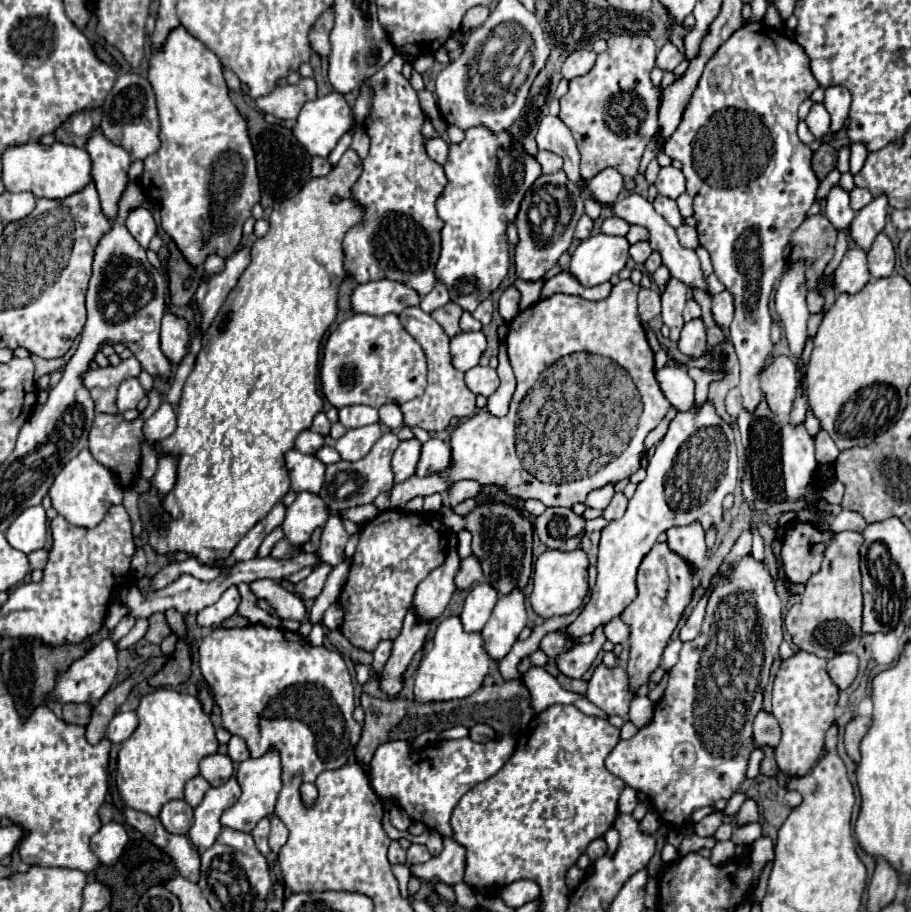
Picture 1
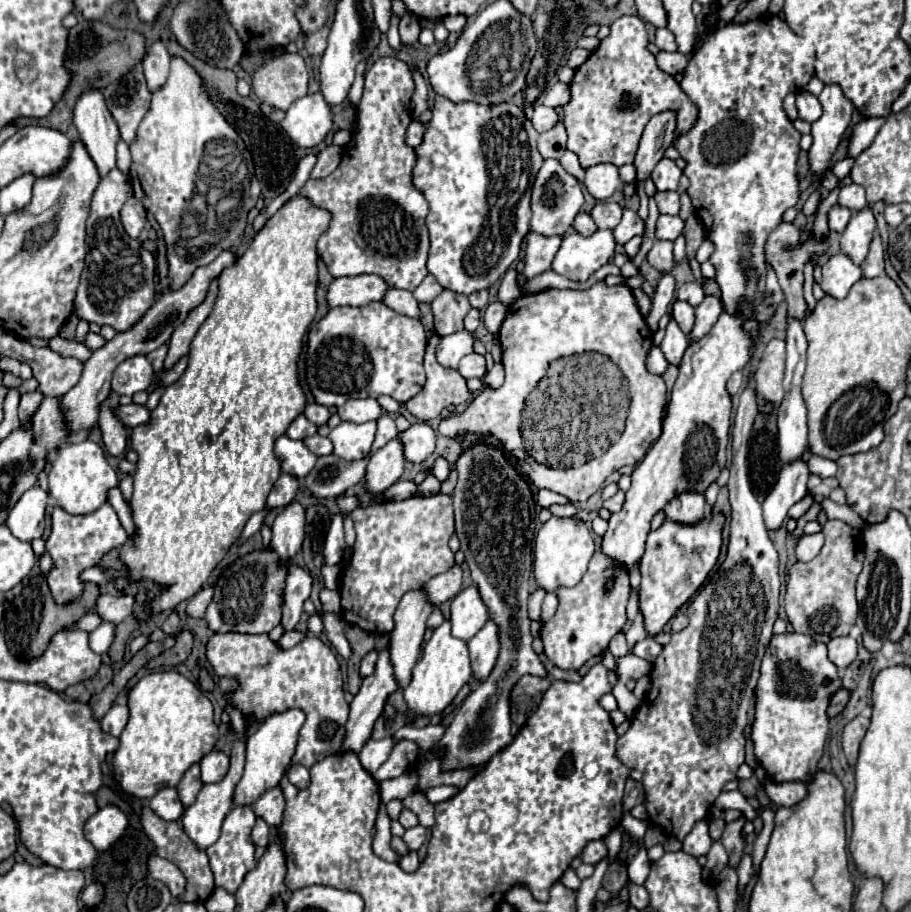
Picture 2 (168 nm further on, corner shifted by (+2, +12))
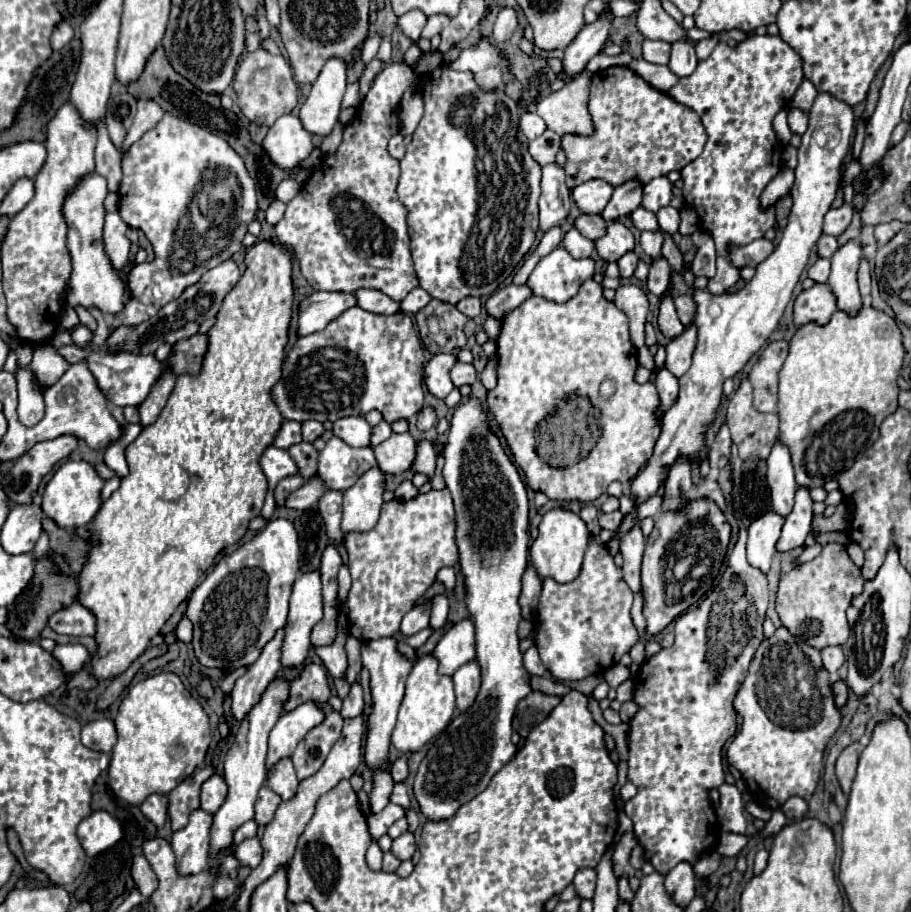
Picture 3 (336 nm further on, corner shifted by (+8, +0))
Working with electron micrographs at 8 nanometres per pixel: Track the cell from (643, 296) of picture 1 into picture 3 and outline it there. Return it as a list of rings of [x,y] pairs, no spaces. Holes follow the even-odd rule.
[[[510,284],[510,286],[498,290],[496,294],[492,294],[492,296],[486,300],[484,308],[486,308],[488,316],[502,320],[502,318],[508,316],[514,308],[518,308],[528,296],[532,296],[532,292],[530,292],[530,288],[528,288],[526,284],[524,284],[524,286],[514,286],[514,284]]]

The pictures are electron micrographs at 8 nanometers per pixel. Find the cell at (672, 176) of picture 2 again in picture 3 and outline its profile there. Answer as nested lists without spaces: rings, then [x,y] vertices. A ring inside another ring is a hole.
[[[666,176],[654,178],[650,184],[644,186],[644,196],[642,196],[642,208],[650,212],[658,212],[660,208],[668,206],[672,200],[672,184]]]

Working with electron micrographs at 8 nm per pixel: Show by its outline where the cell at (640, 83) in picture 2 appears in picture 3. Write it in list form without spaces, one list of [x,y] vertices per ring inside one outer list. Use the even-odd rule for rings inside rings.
[[[614,66],[592,76],[588,110],[596,134],[592,138],[562,138],[562,148],[566,152],[566,186],[570,190],[594,178],[600,178],[614,188],[628,180],[648,184],[648,180],[654,180],[656,176],[668,176],[672,170],[682,170],[700,156],[706,144],[706,130],[694,110],[652,88],[626,66]]]

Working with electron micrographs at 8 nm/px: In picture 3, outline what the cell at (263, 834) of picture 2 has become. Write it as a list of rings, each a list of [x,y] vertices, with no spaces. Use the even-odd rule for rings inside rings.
[[[248,838],[244,842],[240,842],[236,846],[236,860],[240,862],[240,866],[248,866],[248,868],[256,868],[262,860],[262,846],[258,838]]]

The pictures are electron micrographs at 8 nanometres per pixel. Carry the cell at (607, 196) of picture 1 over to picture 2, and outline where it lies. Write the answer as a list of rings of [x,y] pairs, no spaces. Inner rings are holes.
[[[596,164],[586,170],[586,180],[584,180],[588,192],[596,200],[606,200],[610,198],[616,188],[620,186],[618,180],[618,168],[614,164]]]

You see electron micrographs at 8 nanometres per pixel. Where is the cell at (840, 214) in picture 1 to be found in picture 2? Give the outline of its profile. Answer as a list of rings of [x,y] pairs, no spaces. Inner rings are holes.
[[[834,204],[830,208],[830,212],[828,212],[828,226],[830,226],[830,230],[842,232],[846,228],[850,216],[852,216],[852,210],[850,208],[842,208],[840,204]]]

